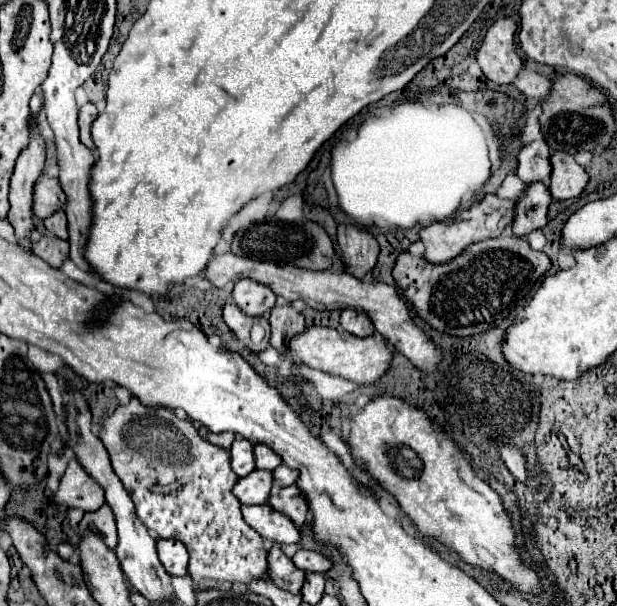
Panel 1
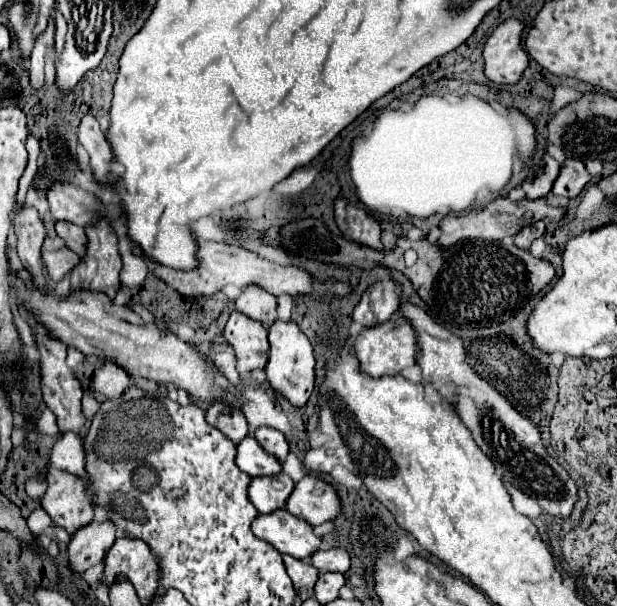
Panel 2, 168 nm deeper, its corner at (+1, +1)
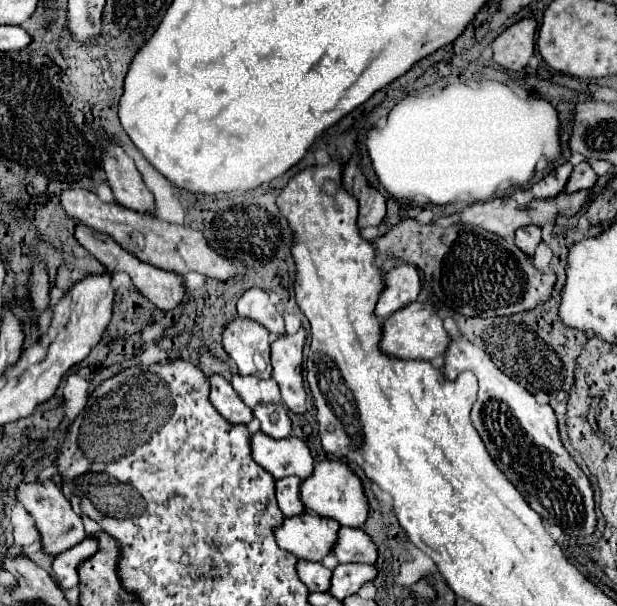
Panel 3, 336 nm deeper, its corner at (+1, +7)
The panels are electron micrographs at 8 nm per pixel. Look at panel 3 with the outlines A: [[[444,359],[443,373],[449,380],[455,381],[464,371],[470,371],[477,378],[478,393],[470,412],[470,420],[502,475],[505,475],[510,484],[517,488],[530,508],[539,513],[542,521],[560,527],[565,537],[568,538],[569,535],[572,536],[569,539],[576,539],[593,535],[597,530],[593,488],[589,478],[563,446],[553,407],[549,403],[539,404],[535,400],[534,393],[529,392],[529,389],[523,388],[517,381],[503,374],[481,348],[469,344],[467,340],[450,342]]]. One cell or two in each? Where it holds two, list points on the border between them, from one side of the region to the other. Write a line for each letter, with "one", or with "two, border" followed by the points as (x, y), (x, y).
A: one

